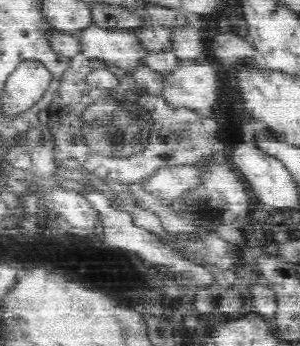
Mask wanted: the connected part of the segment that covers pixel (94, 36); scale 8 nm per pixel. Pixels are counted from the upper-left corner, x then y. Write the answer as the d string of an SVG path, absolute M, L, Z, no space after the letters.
M94 25L75 35L80 39L81 51L91 58L105 60L127 73L146 66L150 51L132 30L113 31Z

